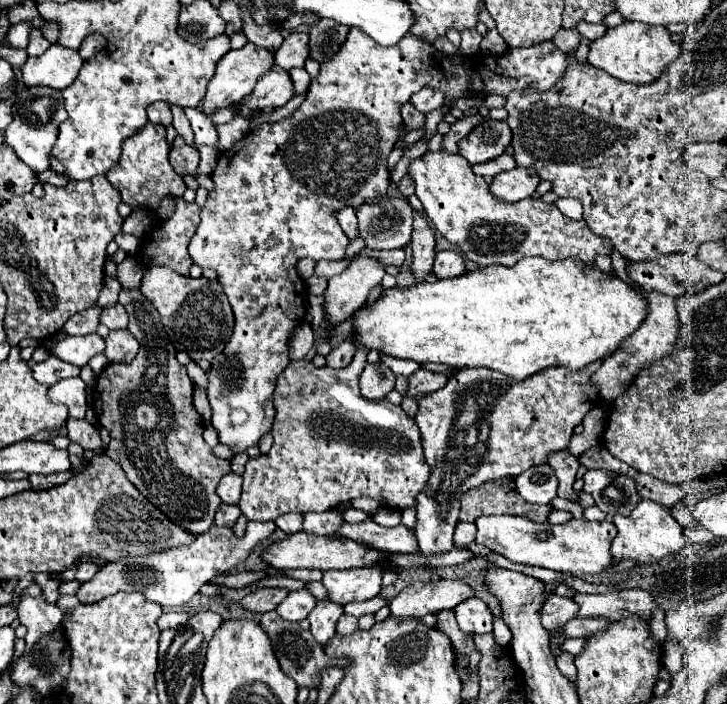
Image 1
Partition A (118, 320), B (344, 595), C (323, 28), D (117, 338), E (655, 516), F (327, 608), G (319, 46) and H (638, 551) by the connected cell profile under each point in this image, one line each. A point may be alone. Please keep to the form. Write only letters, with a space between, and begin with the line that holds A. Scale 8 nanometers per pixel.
A
B
C G
D
E H
F

